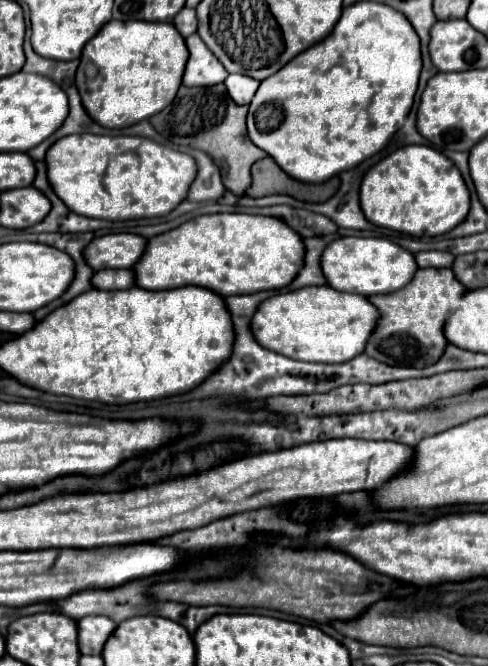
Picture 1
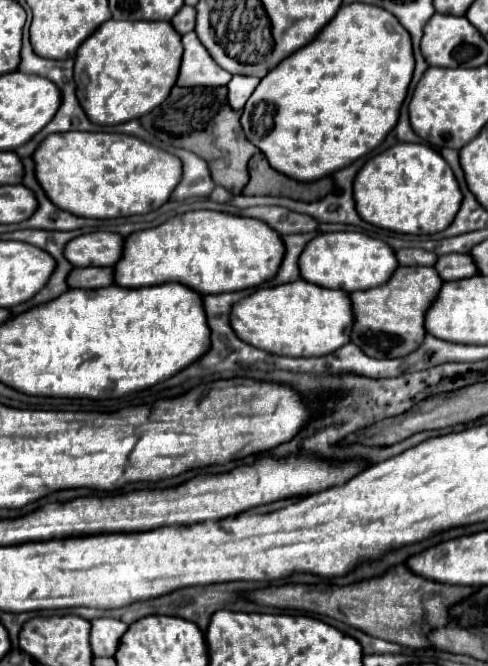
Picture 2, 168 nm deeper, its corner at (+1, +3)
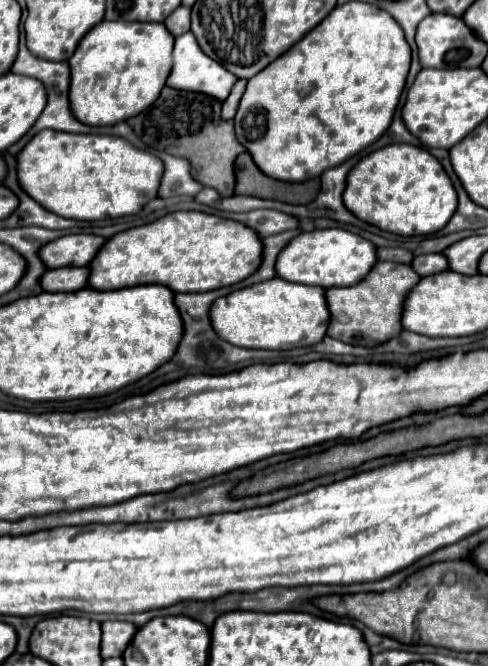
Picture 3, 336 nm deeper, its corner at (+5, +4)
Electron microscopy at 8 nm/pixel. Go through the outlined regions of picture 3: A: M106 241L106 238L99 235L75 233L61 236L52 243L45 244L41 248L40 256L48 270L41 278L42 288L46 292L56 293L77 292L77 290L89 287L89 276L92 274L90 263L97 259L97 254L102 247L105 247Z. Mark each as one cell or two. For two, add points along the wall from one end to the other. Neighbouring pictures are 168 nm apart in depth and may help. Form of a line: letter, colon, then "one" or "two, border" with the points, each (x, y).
A: two, border (89, 267), (83, 264), (81, 266), (62, 266), (48, 269)

